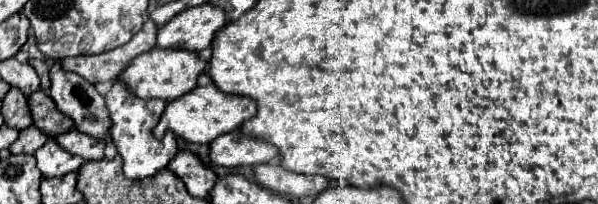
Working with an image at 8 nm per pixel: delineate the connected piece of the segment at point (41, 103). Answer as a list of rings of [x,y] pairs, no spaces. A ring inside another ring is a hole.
[[[42,90],[30,96],[30,114],[32,114],[34,126],[46,132],[50,138],[54,138],[58,132],[66,132],[72,128],[70,118],[58,112],[58,108],[54,106],[54,100],[48,94],[42,94]]]

